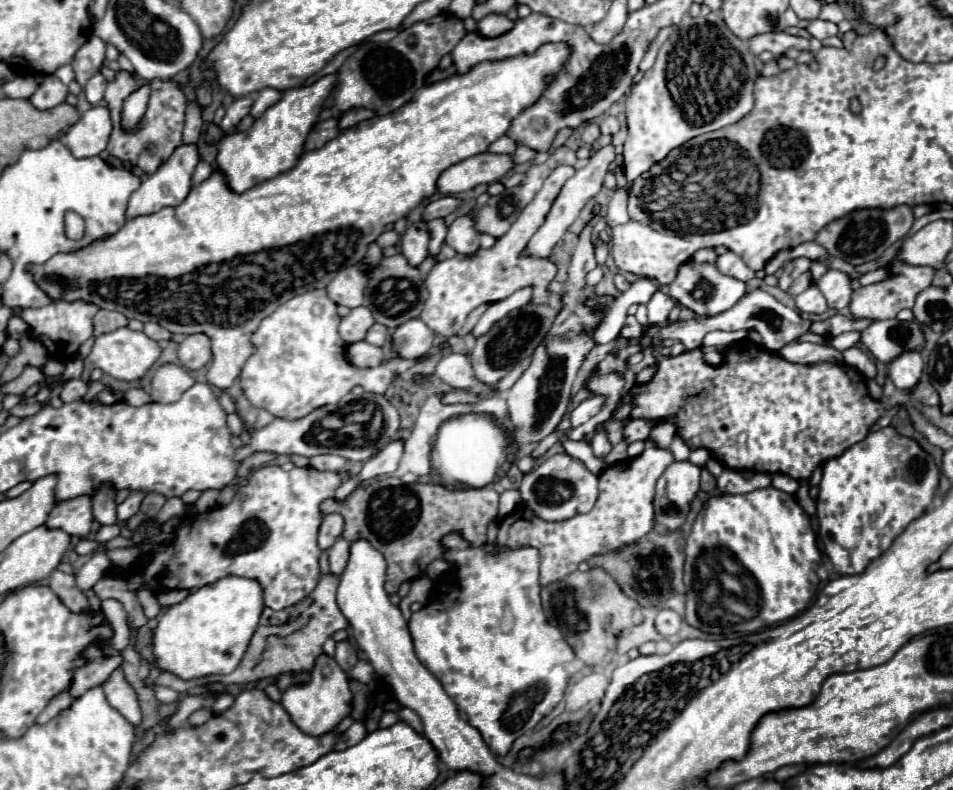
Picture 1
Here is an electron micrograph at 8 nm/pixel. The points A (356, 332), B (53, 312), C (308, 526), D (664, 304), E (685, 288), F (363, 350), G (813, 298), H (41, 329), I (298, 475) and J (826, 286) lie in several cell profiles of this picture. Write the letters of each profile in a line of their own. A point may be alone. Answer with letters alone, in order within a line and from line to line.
A
B H
C I
D
E
F
G
J

